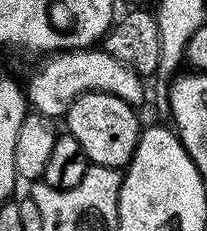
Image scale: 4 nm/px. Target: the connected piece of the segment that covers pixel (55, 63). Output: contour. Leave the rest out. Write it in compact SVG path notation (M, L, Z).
M85 48L82 50L62 50L53 52L43 59L44 62L26 81L26 93L29 107L35 113L53 120L63 119L70 104L78 100L86 92L102 92L110 96L118 96L118 100L126 100L126 104L139 107L144 98L145 79L134 68L122 64L122 60L114 60L102 48Z

